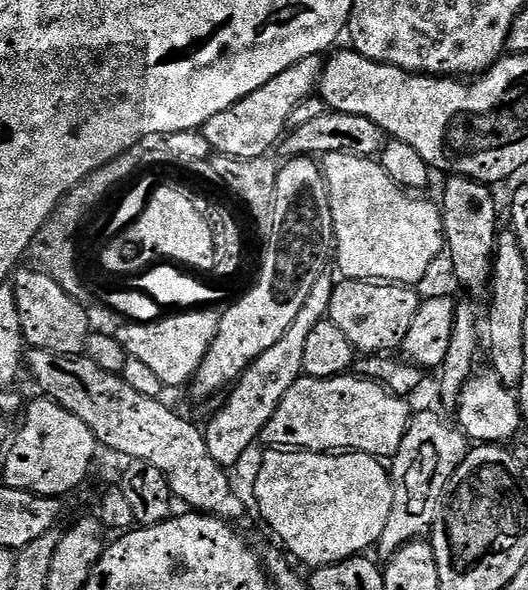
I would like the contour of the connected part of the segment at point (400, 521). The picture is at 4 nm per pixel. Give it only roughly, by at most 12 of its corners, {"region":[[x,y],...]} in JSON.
{"region":[[412,413],[389,462],[393,508],[377,543],[390,560],[430,535],[469,439]]}

